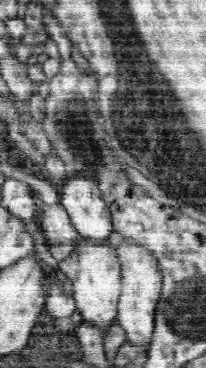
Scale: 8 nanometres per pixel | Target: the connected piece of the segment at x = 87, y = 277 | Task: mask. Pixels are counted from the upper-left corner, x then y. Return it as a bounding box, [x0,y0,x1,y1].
[59,237,122,328]

